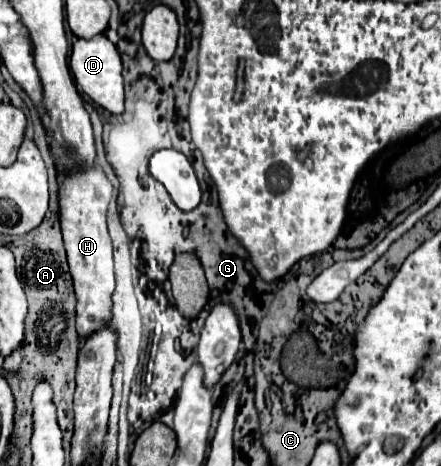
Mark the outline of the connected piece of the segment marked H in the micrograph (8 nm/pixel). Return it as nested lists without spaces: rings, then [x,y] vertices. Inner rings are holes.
[[[93,165],[85,167],[85,171],[75,171],[75,175],[65,175],[59,179],[59,215],[61,215],[61,231],[67,249],[67,261],[73,277],[75,297],[77,297],[77,335],[79,343],[83,343],[93,331],[105,329],[111,323],[113,309],[113,253],[111,239],[105,223],[107,205],[111,199],[111,183],[105,173]]]

